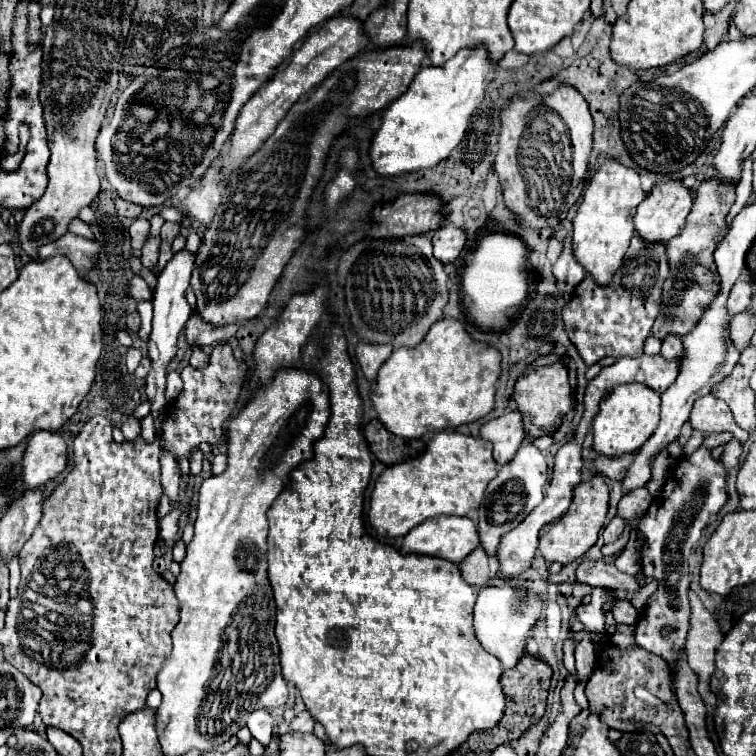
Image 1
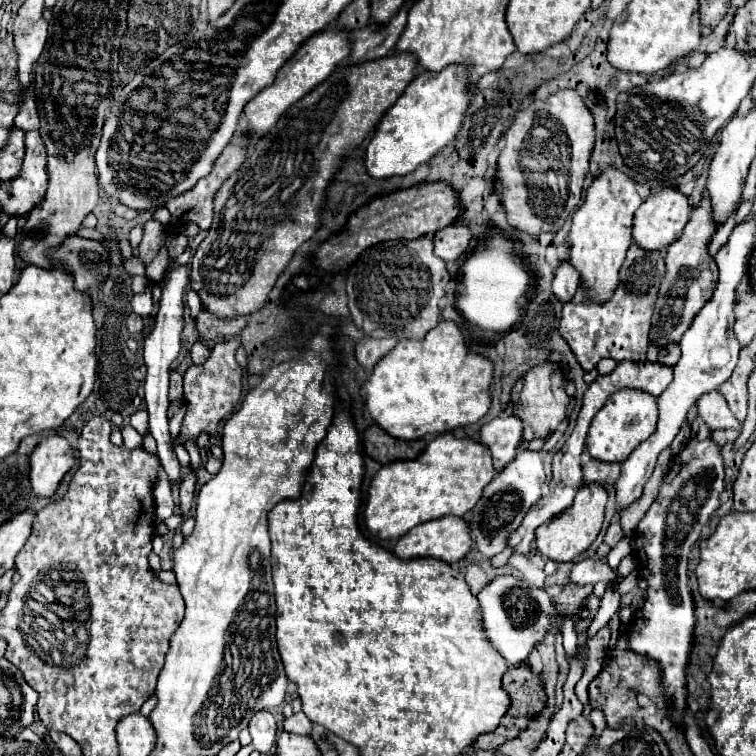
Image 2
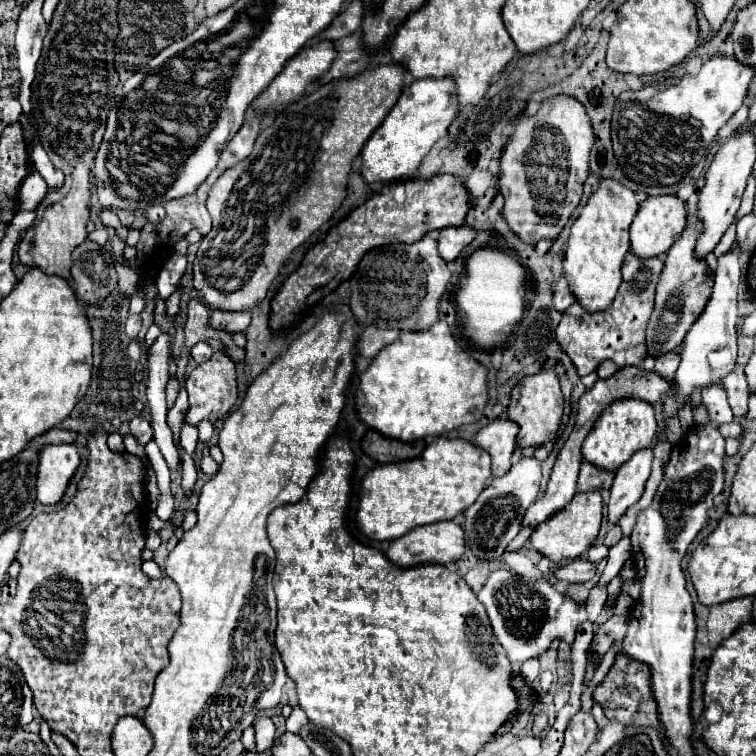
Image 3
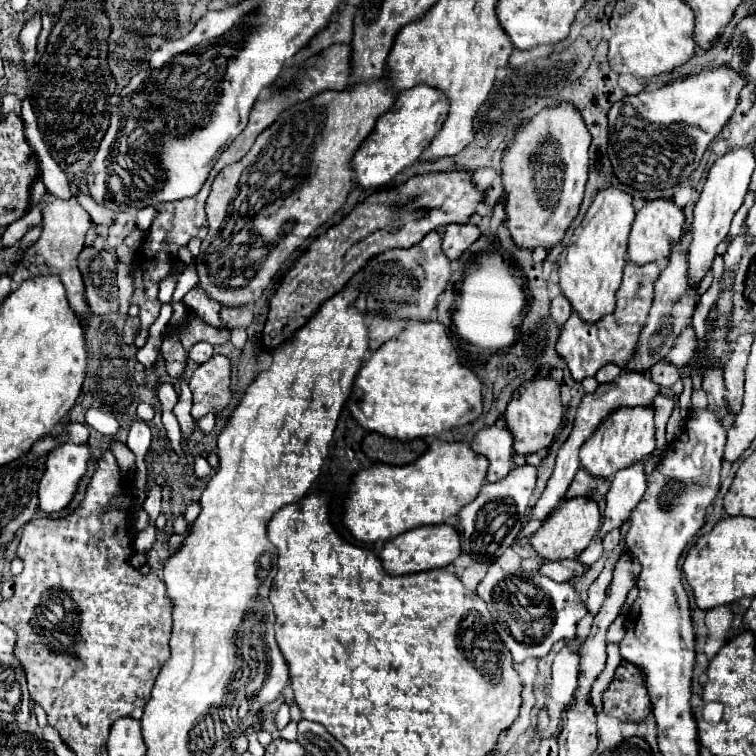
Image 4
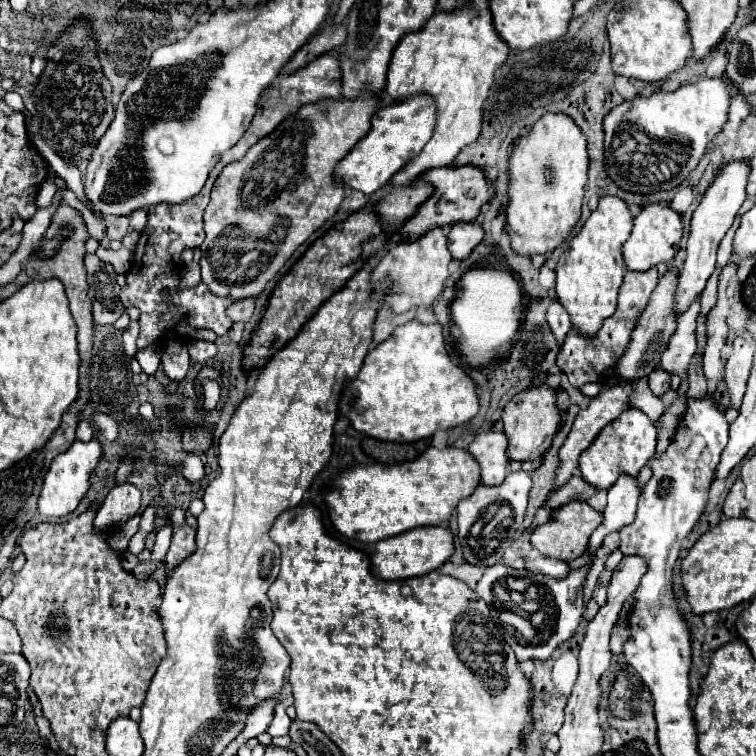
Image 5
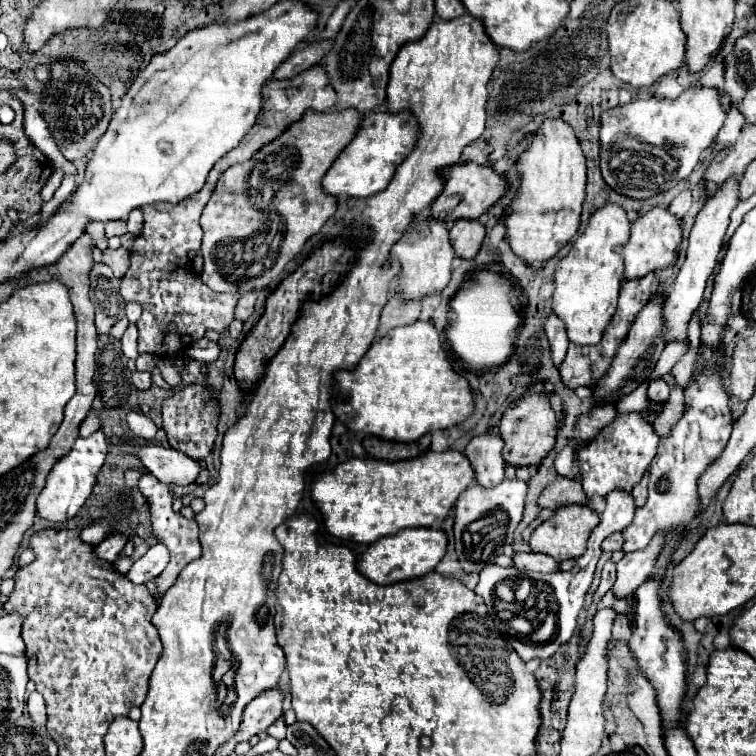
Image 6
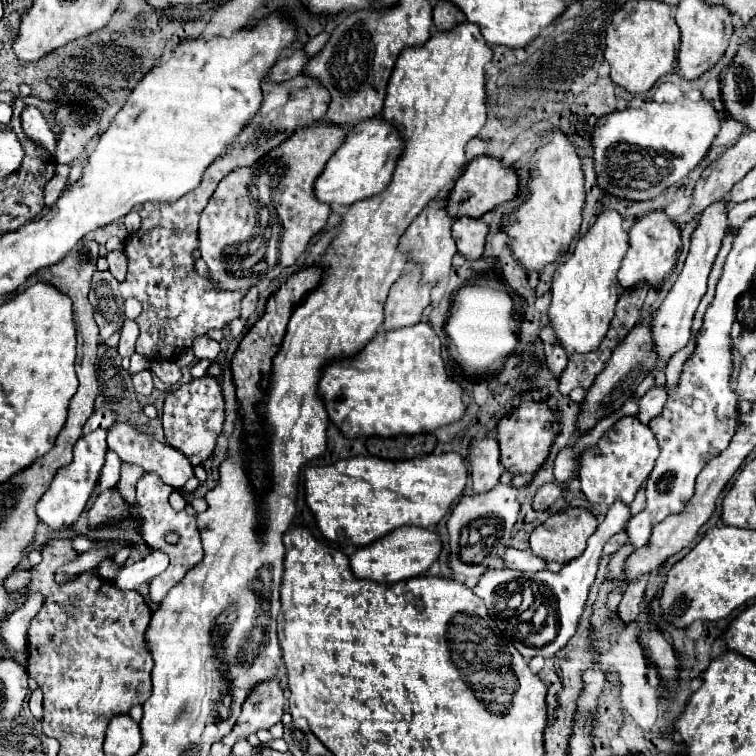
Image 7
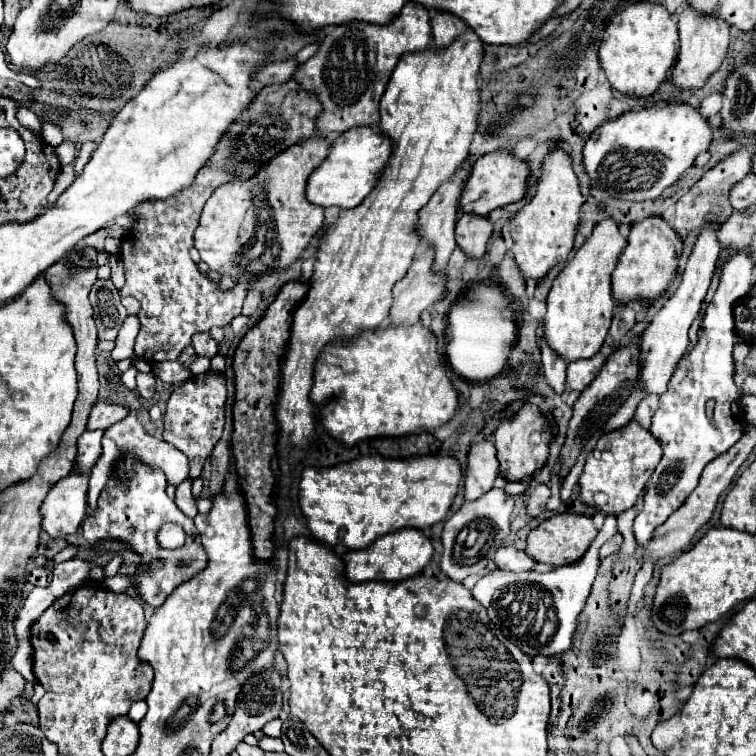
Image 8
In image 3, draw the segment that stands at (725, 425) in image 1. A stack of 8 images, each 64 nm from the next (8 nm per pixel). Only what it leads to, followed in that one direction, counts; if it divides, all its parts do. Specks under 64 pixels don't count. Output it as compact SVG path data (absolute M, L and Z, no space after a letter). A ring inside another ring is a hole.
M718 382L718 384L710 384L708 388L702 390L702 400L706 404L706 410L708 410L708 418L716 424L724 424L724 422L732 422L734 420L734 414L728 406L728 400L726 400L726 390L724 386Z

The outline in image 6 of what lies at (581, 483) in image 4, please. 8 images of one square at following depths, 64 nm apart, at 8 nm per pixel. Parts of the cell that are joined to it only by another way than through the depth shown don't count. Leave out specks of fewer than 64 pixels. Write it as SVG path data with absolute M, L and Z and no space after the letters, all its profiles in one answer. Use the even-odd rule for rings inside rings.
M556 478L552 484L544 488L544 492L538 498L540 508L556 510L560 506L568 504L586 504L588 498L584 496L584 490L580 488L580 478L568 480L568 478Z

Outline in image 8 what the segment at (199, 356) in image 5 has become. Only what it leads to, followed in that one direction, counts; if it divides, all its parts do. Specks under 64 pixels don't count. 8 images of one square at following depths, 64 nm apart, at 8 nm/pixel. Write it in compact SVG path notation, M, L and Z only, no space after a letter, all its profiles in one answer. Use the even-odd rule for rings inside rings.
M196 332L192 336L192 346L196 350L196 356L212 358L218 352L218 344L216 344L216 340L208 332Z

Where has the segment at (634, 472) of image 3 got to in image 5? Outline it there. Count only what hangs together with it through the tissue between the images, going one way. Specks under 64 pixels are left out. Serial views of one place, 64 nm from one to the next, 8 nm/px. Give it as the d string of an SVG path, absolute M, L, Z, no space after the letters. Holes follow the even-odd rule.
M620 476L620 480L608 490L608 506L602 512L604 520L590 536L590 546L588 546L588 552L592 554L590 560L596 558L596 552L602 546L606 534L620 530L634 520L638 496L640 496L638 480L632 480L632 476Z

